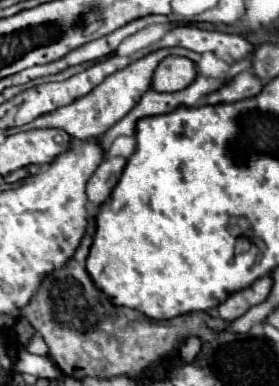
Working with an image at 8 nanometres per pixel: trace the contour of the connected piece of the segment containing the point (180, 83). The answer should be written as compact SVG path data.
M167 57L159 63L159 67L155 69L153 81L151 81L151 89L159 91L159 93L175 93L185 89L187 85L191 85L191 81L197 77L195 71L195 63L185 59L185 57Z

